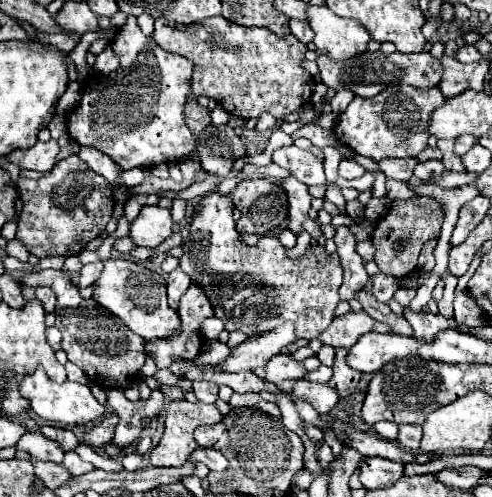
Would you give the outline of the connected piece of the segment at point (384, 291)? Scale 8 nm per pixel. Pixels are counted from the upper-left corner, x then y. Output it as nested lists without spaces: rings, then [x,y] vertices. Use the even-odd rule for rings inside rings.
[[[378,273],[372,277],[372,291],[374,291],[374,297],[380,301],[380,303],[388,303],[392,297],[394,297],[394,291],[400,287],[400,281],[392,275],[384,275],[384,273]]]

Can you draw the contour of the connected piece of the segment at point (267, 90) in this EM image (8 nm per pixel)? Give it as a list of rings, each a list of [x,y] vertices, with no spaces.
[[[210,17],[202,23],[198,23],[198,29],[192,27],[172,27],[164,23],[162,19],[156,21],[154,29],[154,41],[170,53],[182,55],[194,63],[194,75],[192,75],[192,93],[206,95],[208,99],[214,99],[226,113],[242,119],[260,117],[262,113],[272,113],[276,119],[288,113],[296,113],[302,105],[310,103],[310,97],[314,93],[314,77],[302,67],[304,53],[308,51],[304,43],[300,43],[294,35],[278,37],[266,27],[240,27],[224,17]]]

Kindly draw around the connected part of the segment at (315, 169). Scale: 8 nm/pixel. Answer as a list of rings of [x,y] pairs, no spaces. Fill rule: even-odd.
[[[296,145],[280,147],[272,153],[272,161],[284,169],[288,169],[298,181],[310,183],[310,185],[324,185],[324,167],[318,157],[314,157],[310,151],[298,149]]]

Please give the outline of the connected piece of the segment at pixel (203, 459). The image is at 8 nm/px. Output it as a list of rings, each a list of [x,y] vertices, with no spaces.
[[[202,447],[194,451],[188,461],[204,463],[210,471],[224,471],[229,465],[229,461],[219,451]]]

